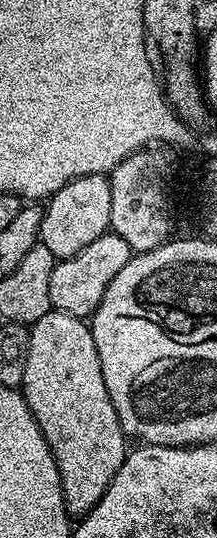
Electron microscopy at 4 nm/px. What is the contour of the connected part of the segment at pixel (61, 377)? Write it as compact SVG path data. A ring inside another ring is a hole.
M51 309L43 320L29 327L27 372L23 372L20 389L55 456L61 473L65 511L71 516L89 514L91 508L99 504L103 492L107 492L111 480L115 480L115 472L119 472L127 453L127 435L119 424L111 396L107 396L107 384L103 384L103 368L99 364L99 352L95 352L90 323L84 318Z

